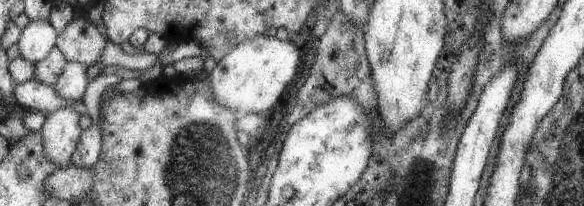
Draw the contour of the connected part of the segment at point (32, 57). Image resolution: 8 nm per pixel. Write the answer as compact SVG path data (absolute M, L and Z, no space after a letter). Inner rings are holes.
M34 19L21 29L18 40L20 55L28 62L37 64L55 46L58 31L49 19Z

